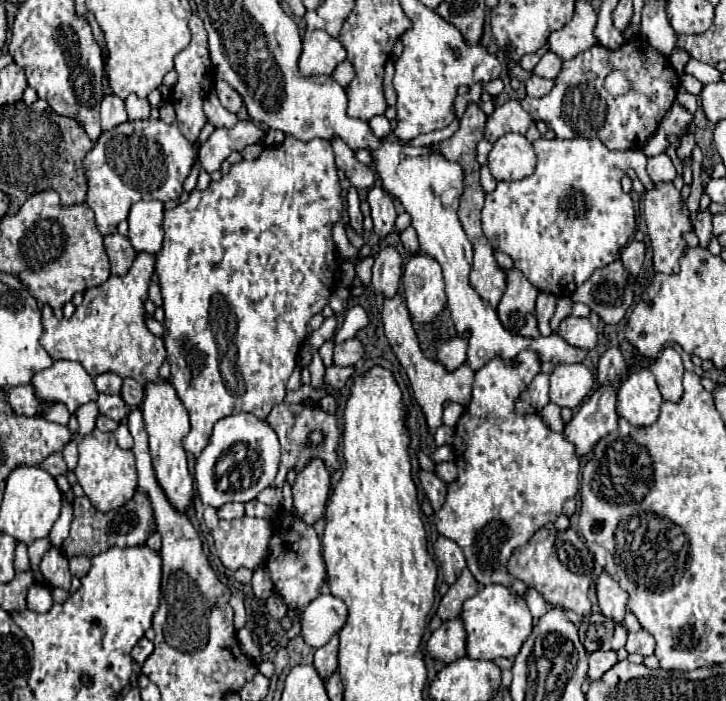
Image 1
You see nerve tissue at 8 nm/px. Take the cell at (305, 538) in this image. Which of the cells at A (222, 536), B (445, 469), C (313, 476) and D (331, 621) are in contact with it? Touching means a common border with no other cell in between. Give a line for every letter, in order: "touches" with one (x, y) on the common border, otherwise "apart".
A: touches (269, 548)
B: apart
C: touches (302, 521)
D: touches (309, 603)

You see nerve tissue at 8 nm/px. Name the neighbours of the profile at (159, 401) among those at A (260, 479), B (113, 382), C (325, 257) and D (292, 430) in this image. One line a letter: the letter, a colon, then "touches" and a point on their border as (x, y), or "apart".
A: touches (194, 484)
B: apart
C: touches (186, 412)
D: apart

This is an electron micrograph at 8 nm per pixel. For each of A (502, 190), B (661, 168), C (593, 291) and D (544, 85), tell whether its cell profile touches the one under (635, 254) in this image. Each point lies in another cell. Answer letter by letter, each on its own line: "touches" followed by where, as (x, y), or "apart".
A: touches (624, 247)
B: apart
C: touches (625, 269)
D: apart

